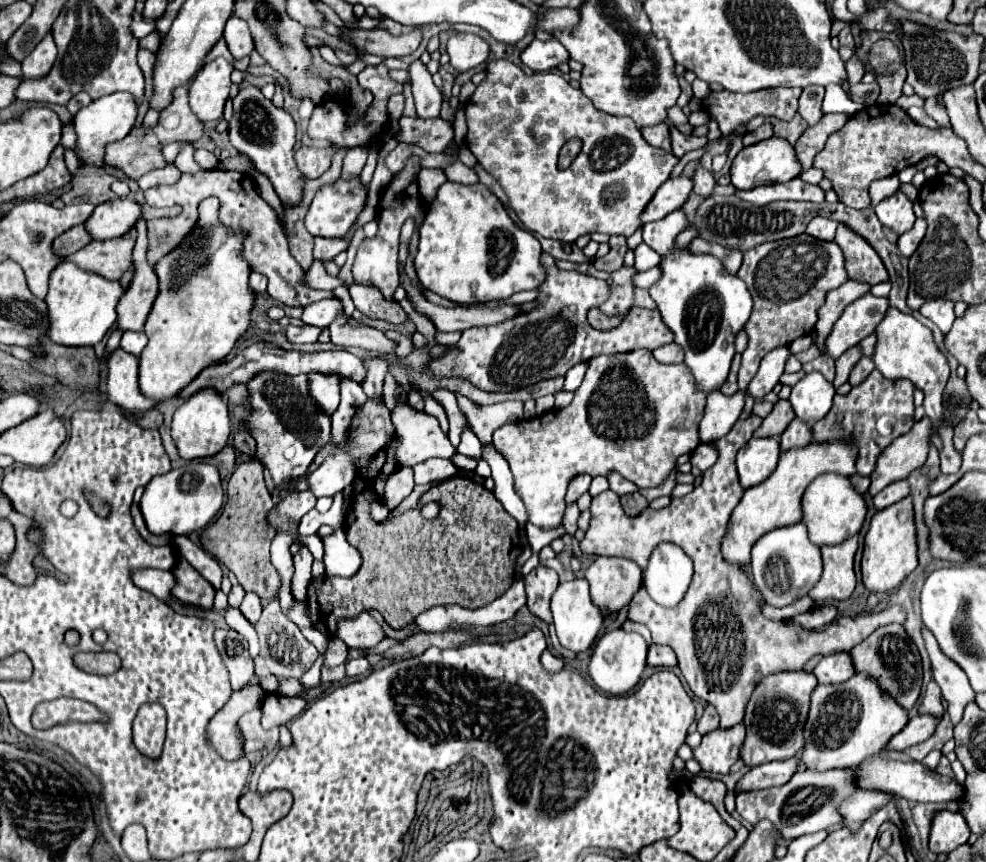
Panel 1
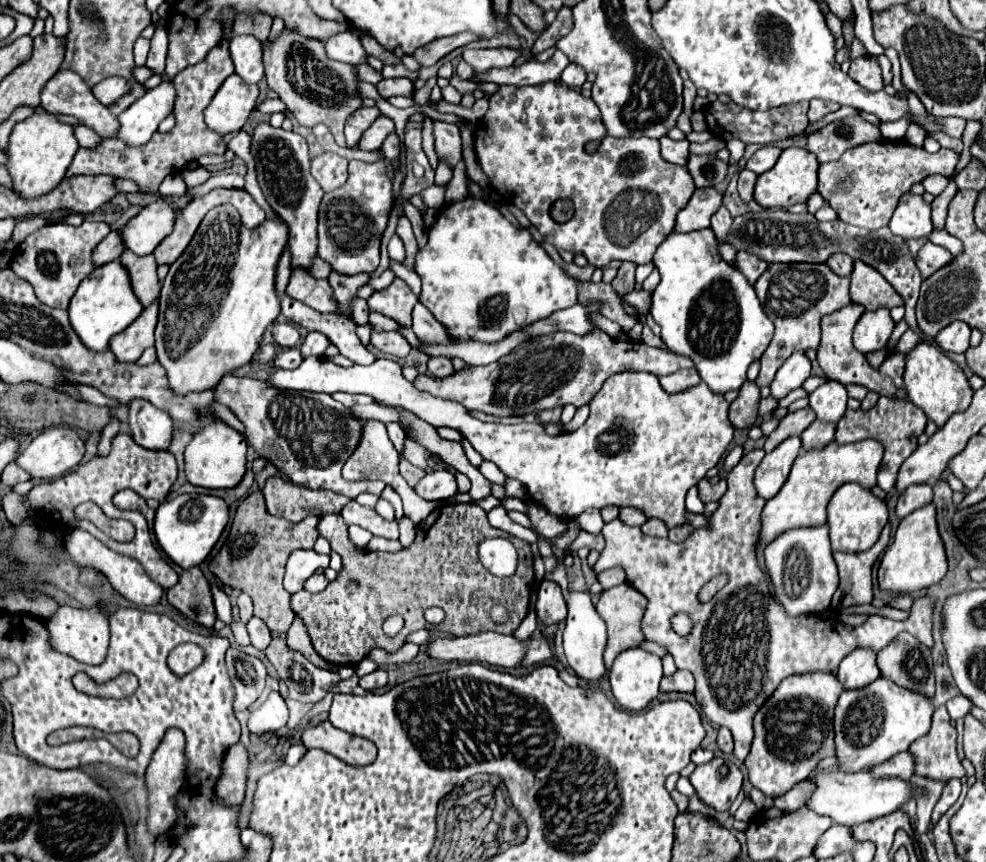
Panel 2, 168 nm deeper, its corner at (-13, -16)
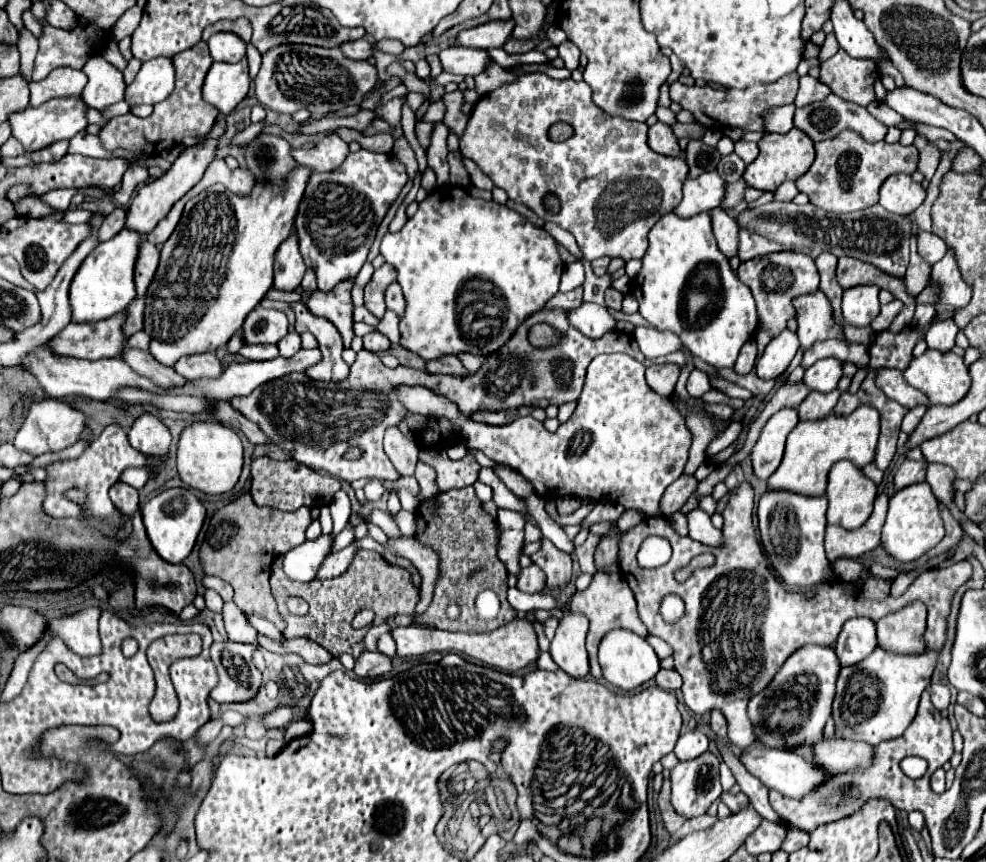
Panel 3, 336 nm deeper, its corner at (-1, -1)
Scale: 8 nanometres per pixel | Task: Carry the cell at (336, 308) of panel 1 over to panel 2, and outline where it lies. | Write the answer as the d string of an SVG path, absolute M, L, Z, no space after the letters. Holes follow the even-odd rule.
M309 332L299 350L301 350L303 358L307 358L307 356L323 356L323 352L325 352L327 346L329 346L327 336L323 336L319 332Z

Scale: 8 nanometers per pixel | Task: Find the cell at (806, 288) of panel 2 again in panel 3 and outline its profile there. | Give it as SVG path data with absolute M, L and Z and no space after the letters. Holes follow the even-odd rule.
M779 251L779 253L755 257L743 261L737 273L739 279L751 289L755 297L761 329L767 331L771 337L777 337L783 329L787 329L787 321L795 319L795 307L793 307L795 297L819 291L819 271L815 267L815 261L805 253Z

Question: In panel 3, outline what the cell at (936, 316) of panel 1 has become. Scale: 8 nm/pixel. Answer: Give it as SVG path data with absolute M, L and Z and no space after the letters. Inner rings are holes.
M941 319L941 321L935 321L929 331L927 331L927 347L929 349L937 349L937 351L951 351L953 345L955 345L955 335L957 335L959 327L955 325L953 319Z

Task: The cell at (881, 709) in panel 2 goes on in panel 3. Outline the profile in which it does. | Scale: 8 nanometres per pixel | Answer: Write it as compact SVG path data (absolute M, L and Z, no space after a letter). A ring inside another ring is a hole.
M877 647L859 665L843 667L837 677L837 695L833 701L835 731L843 739L859 739L879 745L885 739L899 737L917 713L923 689L931 681L937 651L921 655L893 655Z

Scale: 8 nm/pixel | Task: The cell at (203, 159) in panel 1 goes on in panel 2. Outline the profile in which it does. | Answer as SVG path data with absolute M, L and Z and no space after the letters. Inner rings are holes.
M185 168L185 170L181 172L181 178L183 178L183 182L185 182L187 188L195 188L195 186L203 184L209 176L211 176L211 174L209 174L205 168Z

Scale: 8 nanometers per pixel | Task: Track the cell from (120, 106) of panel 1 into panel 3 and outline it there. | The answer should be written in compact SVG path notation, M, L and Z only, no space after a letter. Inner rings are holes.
M159 57L159 59L145 61L135 81L127 85L125 101L129 103L129 107L143 105L143 103L155 105L173 91L173 81L175 81L175 69L171 59Z

